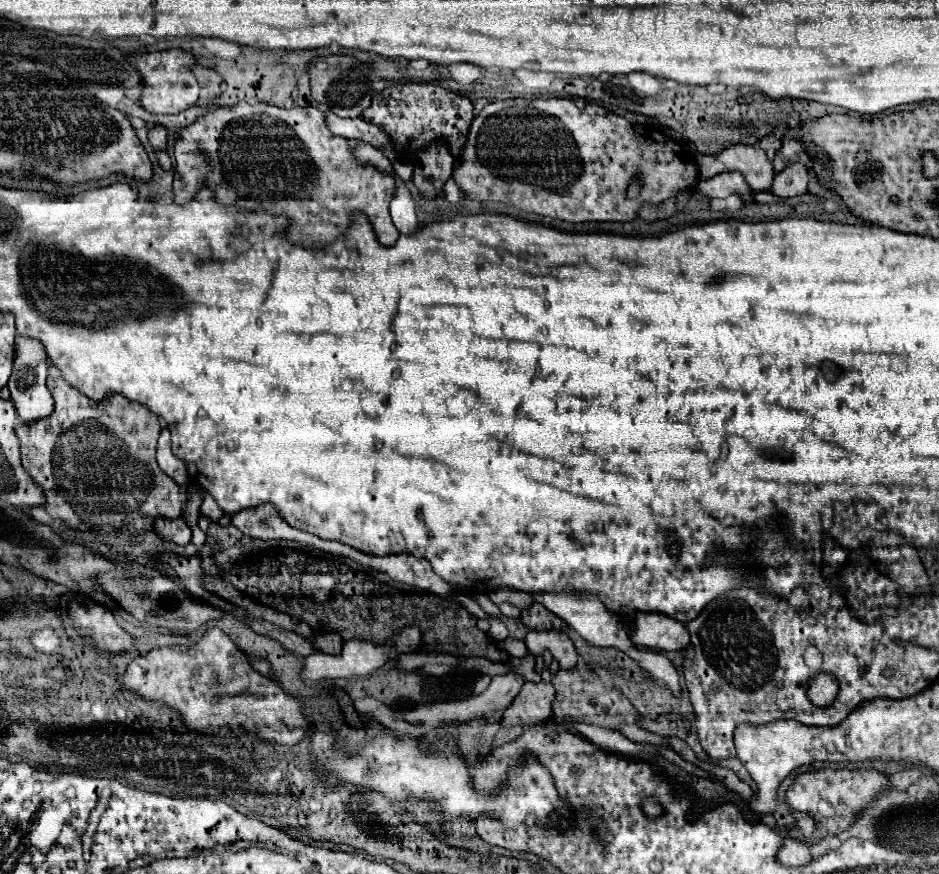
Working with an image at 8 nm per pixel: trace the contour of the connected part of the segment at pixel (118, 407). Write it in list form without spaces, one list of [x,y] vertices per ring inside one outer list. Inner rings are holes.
[[[54,366],[48,368],[48,390],[50,390],[50,394],[54,398],[54,412],[48,418],[42,418],[40,422],[32,422],[32,426],[24,426],[22,424],[16,430],[16,434],[18,434],[18,440],[20,440],[22,466],[34,478],[34,482],[38,486],[42,486],[44,496],[46,496],[46,512],[54,520],[60,518],[70,528],[76,528],[76,530],[82,530],[82,532],[88,530],[90,526],[106,526],[106,524],[110,524],[112,528],[126,530],[130,536],[134,536],[134,534],[150,532],[152,524],[154,524],[154,520],[158,516],[164,516],[164,518],[178,518],[180,516],[180,512],[182,512],[182,492],[180,492],[180,486],[172,478],[168,478],[158,468],[158,462],[156,462],[156,442],[158,442],[158,436],[160,436],[160,422],[158,422],[156,414],[152,414],[150,410],[144,410],[144,406],[138,406],[136,402],[128,402],[126,398],[120,398],[120,394],[114,394],[112,398],[108,398],[108,402],[96,404],[90,398],[86,398],[84,394],[80,394],[80,390],[76,390],[74,386],[68,386],[68,382],[64,382],[64,378],[60,378],[60,372]]]

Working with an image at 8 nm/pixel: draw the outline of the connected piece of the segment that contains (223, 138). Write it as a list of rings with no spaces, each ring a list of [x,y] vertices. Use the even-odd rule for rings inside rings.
[[[238,102],[234,106],[220,106],[212,112],[208,112],[206,116],[198,118],[194,124],[186,126],[180,130],[180,138],[176,138],[176,146],[174,146],[174,158],[176,158],[176,172],[174,172],[174,202],[178,204],[186,204],[192,200],[192,196],[202,188],[202,186],[208,186],[216,200],[220,204],[232,204],[232,206],[240,206],[240,208],[248,208],[248,210],[256,210],[256,206],[264,208],[266,212],[270,214],[282,214],[282,216],[288,216],[290,218],[290,228],[288,228],[288,240],[296,242],[296,244],[302,244],[302,246],[324,246],[324,244],[330,244],[334,242],[340,234],[344,234],[344,230],[348,228],[350,224],[350,218],[352,214],[356,212],[364,212],[374,230],[376,230],[376,236],[380,240],[380,244],[384,246],[390,246],[396,242],[398,238],[398,230],[394,228],[392,220],[390,220],[390,212],[388,212],[388,204],[394,196],[394,190],[396,190],[396,184],[394,184],[394,178],[386,172],[380,172],[378,168],[374,168],[372,164],[364,164],[356,160],[356,156],[352,154],[350,146],[348,146],[348,140],[342,138],[342,136],[334,136],[328,126],[326,126],[326,120],[324,120],[324,112],[318,110],[318,108],[300,108],[300,106],[294,106],[290,110],[286,108],[276,108],[276,106],[268,106],[268,104],[262,104],[262,102]]]

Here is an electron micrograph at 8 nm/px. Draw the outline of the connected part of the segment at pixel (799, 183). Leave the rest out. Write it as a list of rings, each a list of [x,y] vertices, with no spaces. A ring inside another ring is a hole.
[[[793,163],[774,174],[774,182],[772,182],[770,192],[778,198],[800,196],[806,192],[808,180],[810,180],[808,170],[800,163]]]

